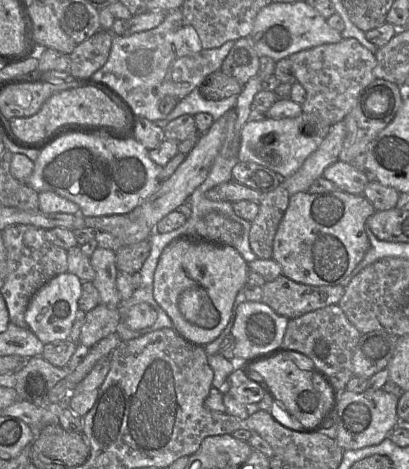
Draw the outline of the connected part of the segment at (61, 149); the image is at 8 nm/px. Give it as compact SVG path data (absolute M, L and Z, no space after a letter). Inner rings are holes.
M71 133L40 151L27 184L37 193L52 191L74 202L83 217L128 214L148 199L160 185L163 167L149 157L149 150L135 138L117 140L105 135Z

